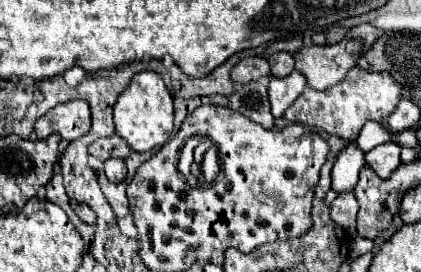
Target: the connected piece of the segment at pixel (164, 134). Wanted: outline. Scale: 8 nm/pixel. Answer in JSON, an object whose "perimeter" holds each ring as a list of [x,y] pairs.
{"perimeter":[[[140,72],[134,74],[128,88],[120,94],[114,104],[114,126],[116,134],[128,142],[128,146],[136,152],[152,150],[154,146],[162,146],[168,142],[174,128],[174,104],[164,80],[156,72]]]}

